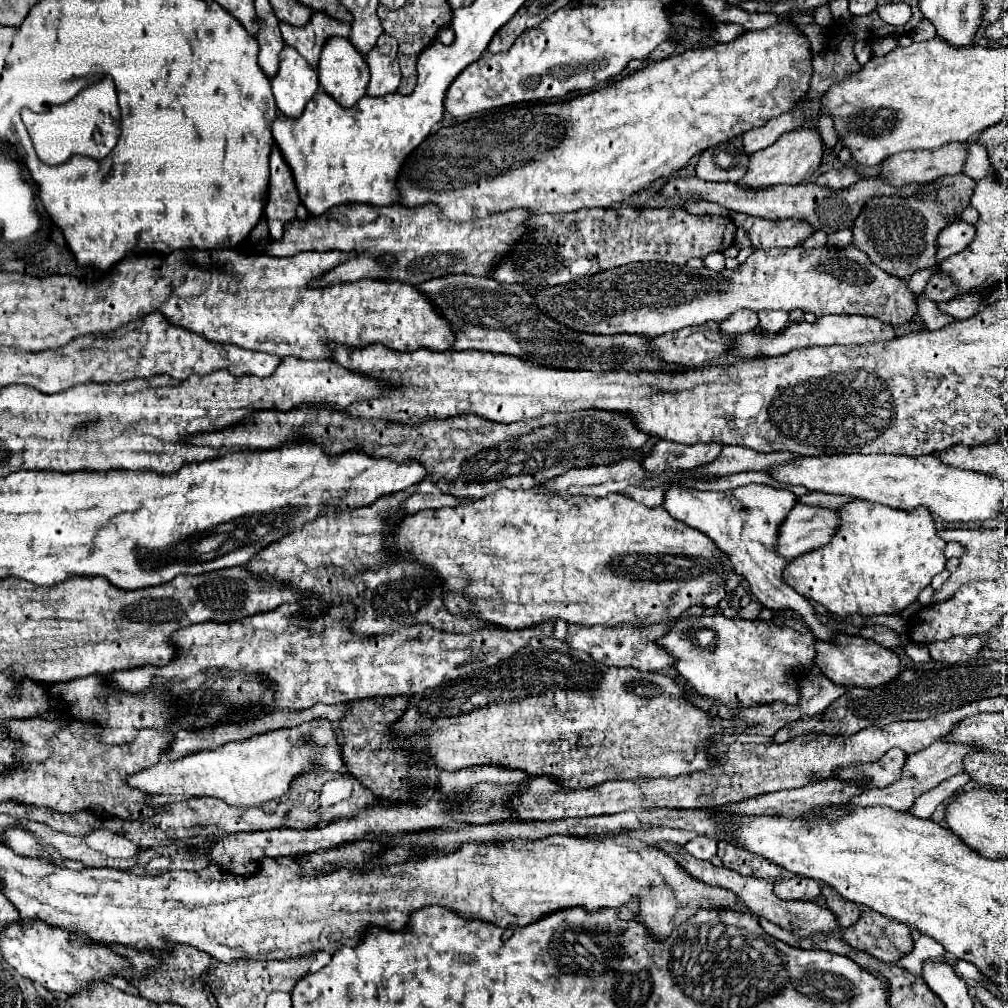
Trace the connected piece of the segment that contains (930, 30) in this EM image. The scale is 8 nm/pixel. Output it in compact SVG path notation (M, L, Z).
M925 20L919 28L915 28L915 34L911 34L911 38L913 38L913 42L923 42L923 40L931 40L931 38L935 38L937 36L937 32L935 32L935 28L931 26L931 22L929 20Z

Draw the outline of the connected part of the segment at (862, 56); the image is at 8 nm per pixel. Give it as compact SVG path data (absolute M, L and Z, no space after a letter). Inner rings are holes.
M857 42L853 52L855 52L855 58L859 64L865 64L871 58L871 46L867 42Z

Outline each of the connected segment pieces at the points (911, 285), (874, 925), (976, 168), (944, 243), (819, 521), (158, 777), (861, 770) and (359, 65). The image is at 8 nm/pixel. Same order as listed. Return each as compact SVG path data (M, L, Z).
M927 268L927 270L919 270L913 274L913 278L909 278L907 282L907 288L913 292L913 294L921 294L929 282L929 278L933 276L935 268Z
M871 910L863 912L853 926L841 928L839 938L857 950L869 952L881 962L897 962L913 950L913 938L907 924L887 920L887 916L879 916L879 912Z
M979 140L967 142L967 158L963 164L963 174L973 180L995 174L995 170L991 168L991 162L987 160L987 152L985 152L983 144L979 144Z
M957 220L955 224L949 224L947 228L943 228L943 232L937 236L937 262L959 254L963 248L967 248L967 244L973 240L975 236L975 226Z
M795 504L779 526L777 542L773 546L777 556L787 560L815 550L829 542L839 526L837 514L825 508L807 508L807 504Z
M313 718L295 728L257 734L249 740L229 742L215 750L195 752L179 760L161 760L159 764L129 776L127 782L151 796L215 796L231 806L257 806L281 798L289 790L293 778L307 772L309 766L321 766L331 772L339 772L345 766L333 724L327 718Z
M891 748L891 752L883 754L875 764L851 766L851 772L843 772L841 780L863 780L863 784L867 784L869 788L885 788L887 784L899 780L903 764L903 752L899 752L899 748Z
M335 36L335 38L327 40L327 44L323 46L323 52L321 52L321 58L319 58L317 74L319 74L319 84L325 88L325 92L329 96L333 96L345 108L355 106L361 100L361 96L365 94L367 84L369 84L367 62L365 62L363 54L355 50L355 46L349 42L349 38Z

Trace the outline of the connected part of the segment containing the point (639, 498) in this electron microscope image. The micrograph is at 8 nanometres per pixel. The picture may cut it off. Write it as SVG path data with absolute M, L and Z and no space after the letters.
M665 485L653 489L629 486L625 489L624 494L649 508L655 508L663 505L666 490Z

